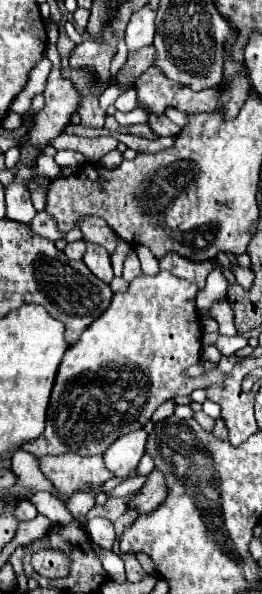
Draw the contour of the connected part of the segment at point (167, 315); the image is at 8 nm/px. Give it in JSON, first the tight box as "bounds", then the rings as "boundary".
{"bounds":[21,271,227,457],"boundary":[[[159,271],[157,275],[141,273],[125,291],[115,293],[109,309],[67,349],[51,391],[45,431],[41,437],[23,443],[21,449],[39,457],[61,453],[103,455],[115,439],[141,429],[155,409],[173,395],[189,395],[193,389],[225,383],[227,373],[221,371],[205,371],[195,379],[185,375],[185,371],[199,361],[201,353],[201,321],[195,305],[197,293],[199,287],[195,281],[175,277],[169,271]]]}

